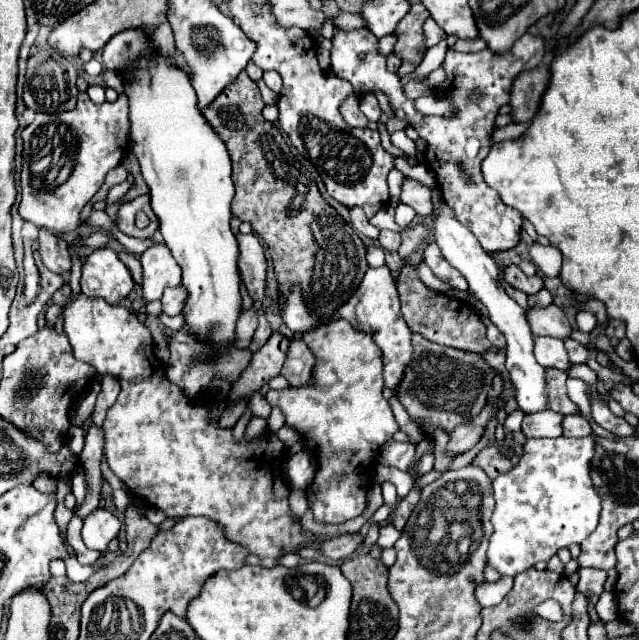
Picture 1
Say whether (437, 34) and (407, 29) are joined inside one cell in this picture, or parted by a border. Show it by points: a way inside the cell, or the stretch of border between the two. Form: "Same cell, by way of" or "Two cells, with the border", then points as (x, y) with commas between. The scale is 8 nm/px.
Two cells, with the border (424, 52), (421, 51), (421, 45), (424, 43), (424, 33), (422, 30), (422, 26), (424, 25), (424, 22), (430, 17)

